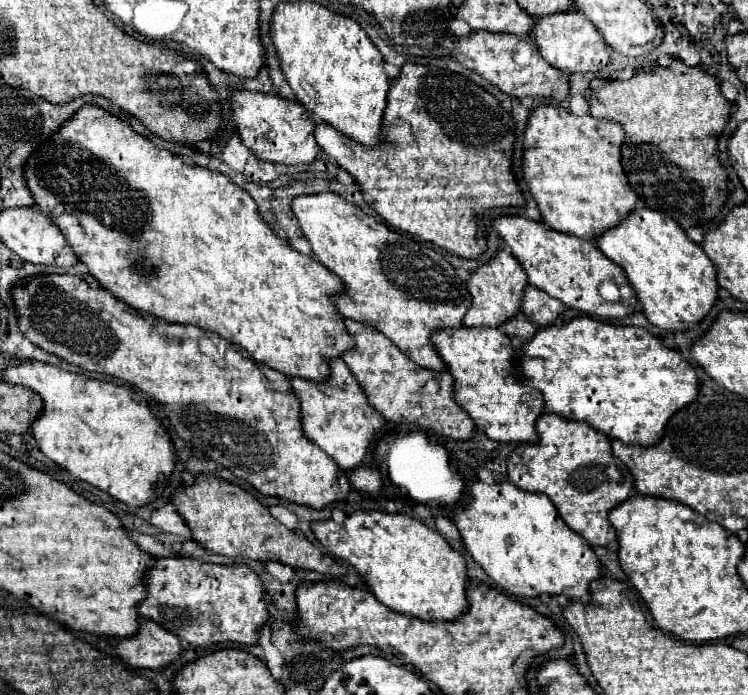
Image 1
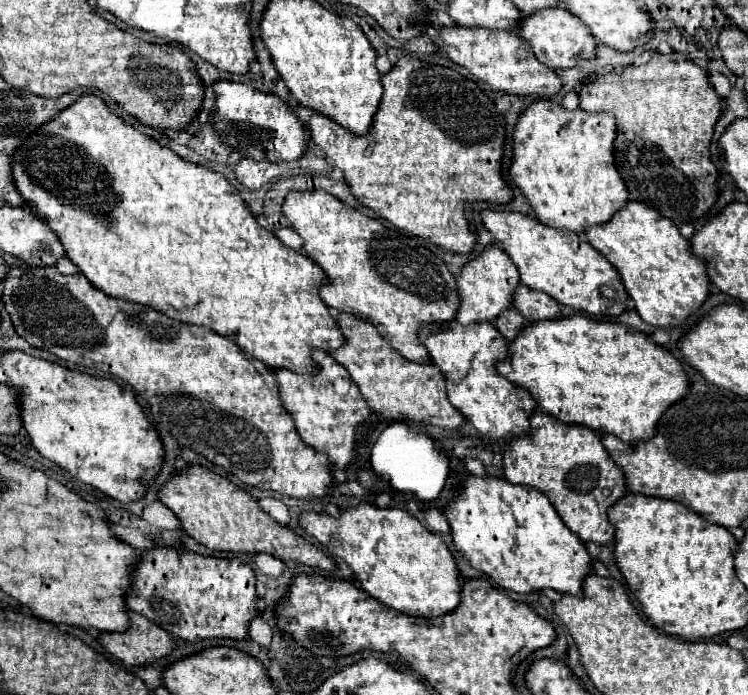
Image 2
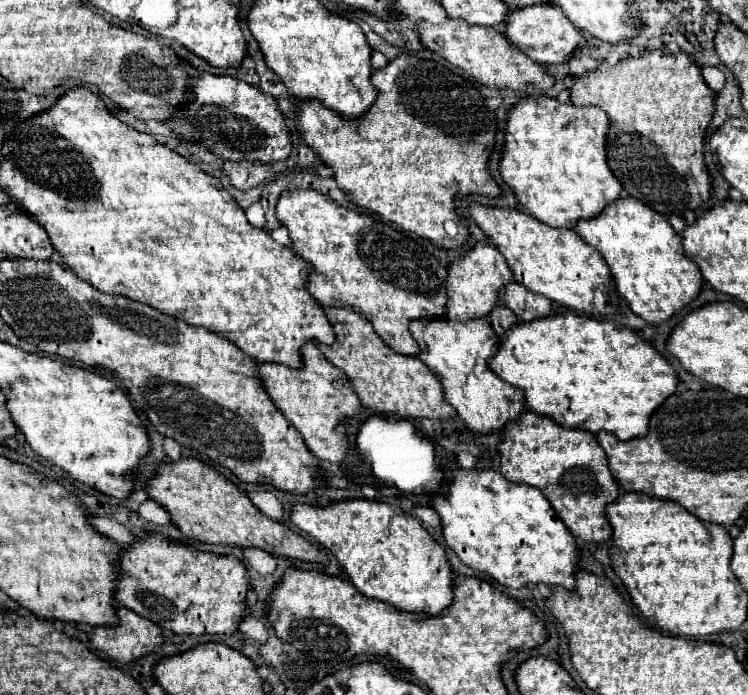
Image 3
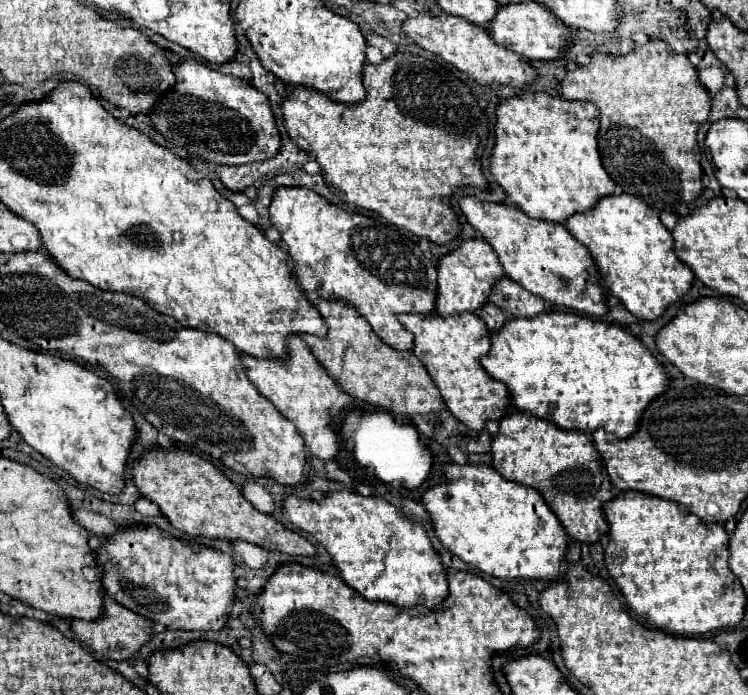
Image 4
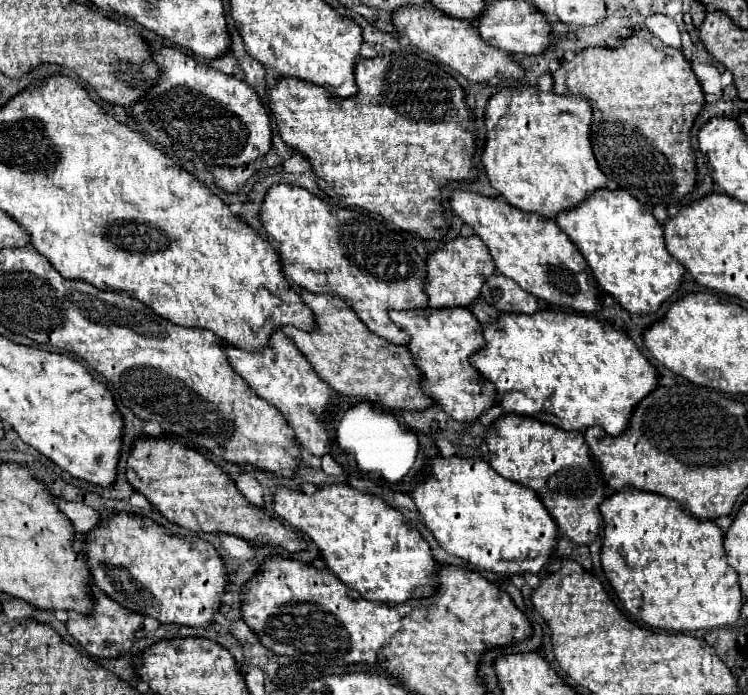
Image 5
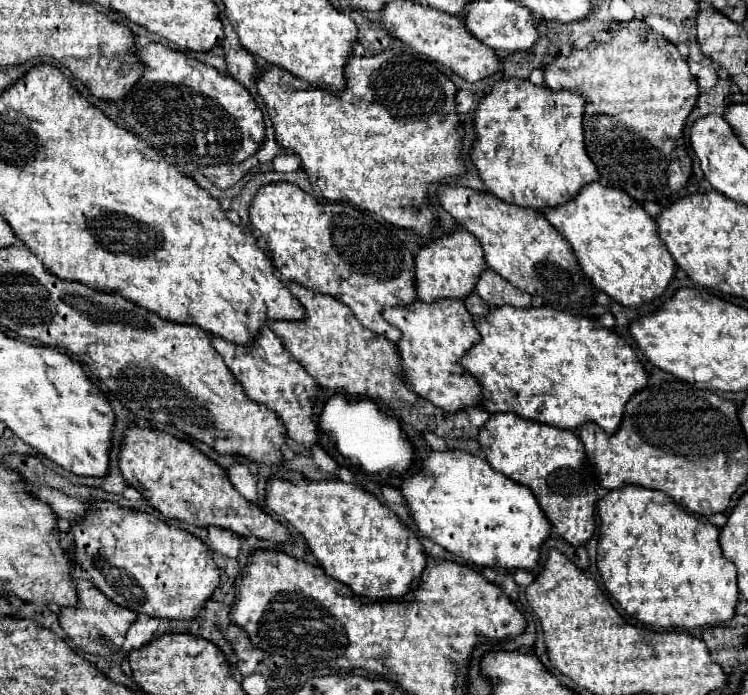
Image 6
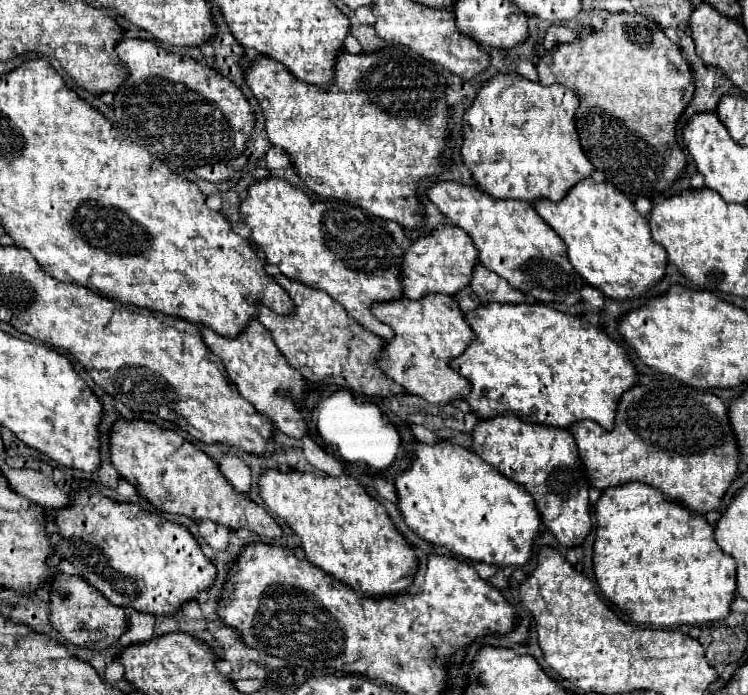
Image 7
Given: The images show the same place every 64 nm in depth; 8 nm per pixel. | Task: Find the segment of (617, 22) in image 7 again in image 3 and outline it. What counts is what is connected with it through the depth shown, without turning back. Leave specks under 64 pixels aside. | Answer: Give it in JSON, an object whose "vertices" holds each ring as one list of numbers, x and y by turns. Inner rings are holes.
{"vertices":[[656,48,656,50,644,50,640,54,640,58,624,58,622,62,610,66,606,62,600,62,596,70,592,70,590,74,584,74,584,76,572,76,572,88,568,90,570,92,570,100,572,104,580,104,580,106,598,106,602,108,608,118,610,118,610,124,608,124,608,132,606,132,606,156,608,156,608,168,612,170,612,174,616,176,618,182,622,182,622,188,628,196,648,204,650,208,658,210,660,214,676,214,676,216,682,216,686,210,696,210,702,202,708,200,710,196,710,176,708,176,708,170,706,170,706,164,704,164,704,148,702,148,702,142,704,142,704,132,708,128,708,122,712,118,712,112,714,112,714,92,706,86,702,74,700,74,700,68,696,66,696,62,678,52,678,54,670,54,668,48]]}

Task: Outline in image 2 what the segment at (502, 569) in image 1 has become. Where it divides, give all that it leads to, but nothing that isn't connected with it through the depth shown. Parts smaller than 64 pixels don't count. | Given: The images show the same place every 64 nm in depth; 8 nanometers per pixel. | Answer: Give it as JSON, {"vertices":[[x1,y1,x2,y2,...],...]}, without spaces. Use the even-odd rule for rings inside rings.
{"vertices":[[468,476,456,498,444,506,456,550,472,568,488,574,498,586,512,592,554,588,582,594,582,578,590,572,590,554,576,534,558,518,550,500,528,486,510,484,496,476]]}

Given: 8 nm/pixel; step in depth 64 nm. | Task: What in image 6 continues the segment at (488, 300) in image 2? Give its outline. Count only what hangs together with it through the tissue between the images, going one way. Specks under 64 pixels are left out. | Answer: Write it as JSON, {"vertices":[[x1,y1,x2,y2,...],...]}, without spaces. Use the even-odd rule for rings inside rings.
{"vertices":[[452,230,438,240,430,240,414,254,416,300,434,302,436,298,464,298,474,290,480,272,486,268,484,252,478,240,466,230]]}

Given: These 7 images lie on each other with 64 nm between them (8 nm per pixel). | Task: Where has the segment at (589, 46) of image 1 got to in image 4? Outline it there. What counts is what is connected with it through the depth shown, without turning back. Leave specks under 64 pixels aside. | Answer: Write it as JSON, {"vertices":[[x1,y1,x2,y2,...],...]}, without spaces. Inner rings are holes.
{"vertices":[[518,2,518,4,498,6,496,16,492,18,492,22,488,22,486,30,494,42,534,62,556,60,564,56,564,48,568,46,568,32,570,32,552,12,548,12,538,2]]}

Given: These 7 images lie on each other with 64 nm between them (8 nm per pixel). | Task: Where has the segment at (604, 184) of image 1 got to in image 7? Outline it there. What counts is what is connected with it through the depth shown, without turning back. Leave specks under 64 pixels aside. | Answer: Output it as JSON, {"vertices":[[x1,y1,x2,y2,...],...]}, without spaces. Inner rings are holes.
{"vertices":[[498,72,488,82,484,82,472,102,472,106,462,116,462,148,460,158,464,166,472,172,476,186,494,198,512,198,534,202,538,198,560,200,566,192,580,180,592,174,592,164,584,156,574,114,578,108,578,96,566,86,542,86,516,72]]}

